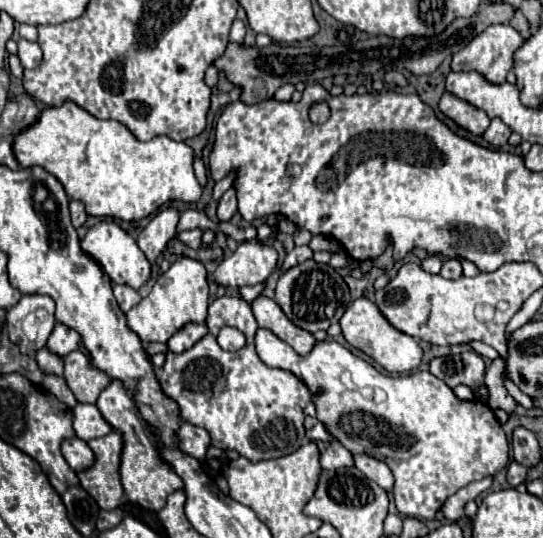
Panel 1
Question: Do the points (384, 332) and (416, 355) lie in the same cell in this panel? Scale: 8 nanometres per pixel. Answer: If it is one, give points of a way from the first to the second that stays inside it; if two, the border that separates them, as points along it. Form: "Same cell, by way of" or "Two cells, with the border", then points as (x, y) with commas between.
Same cell, by way of (398, 345)

